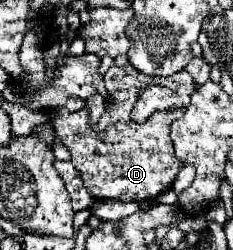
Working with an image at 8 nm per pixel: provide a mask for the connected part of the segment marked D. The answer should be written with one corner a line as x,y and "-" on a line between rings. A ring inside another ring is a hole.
112,65
104,75
106,91
110,95
110,103
114,107
106,107
104,115
98,123
90,123
88,113
84,109
76,113
68,113
66,109
52,111
52,123
56,127
58,139
66,145
72,155
74,167
80,171
82,181
90,195
98,201
102,199
116,199
116,201
146,201
154,199
162,191
170,189
182,163
174,155
174,145
170,143
170,125
174,119
180,117
180,111
154,113
146,123
132,123
130,111
136,103
136,95
148,83
160,83
164,87
176,92
187,107
194,92
194,81
186,71
178,71
172,77
152,79
142,75
132,65
116,67

